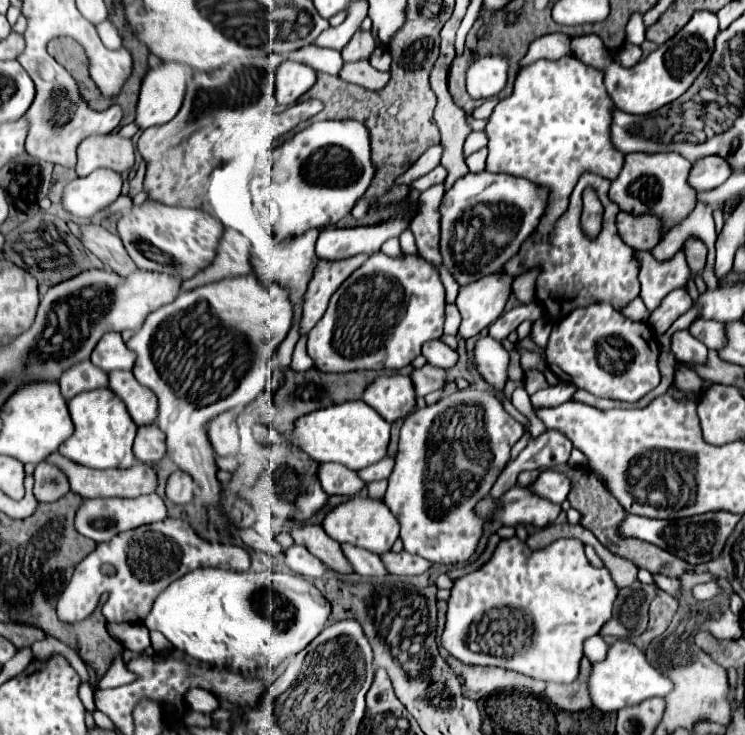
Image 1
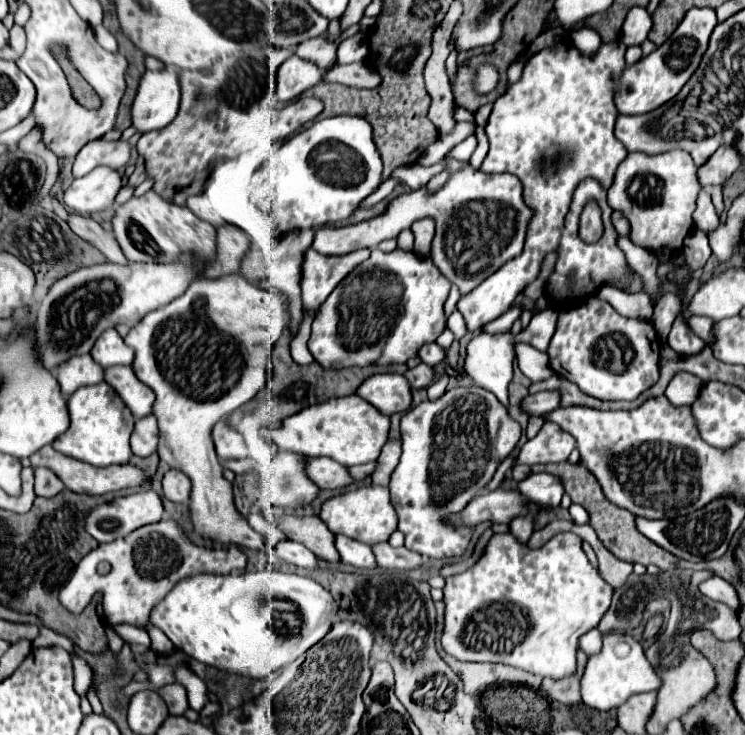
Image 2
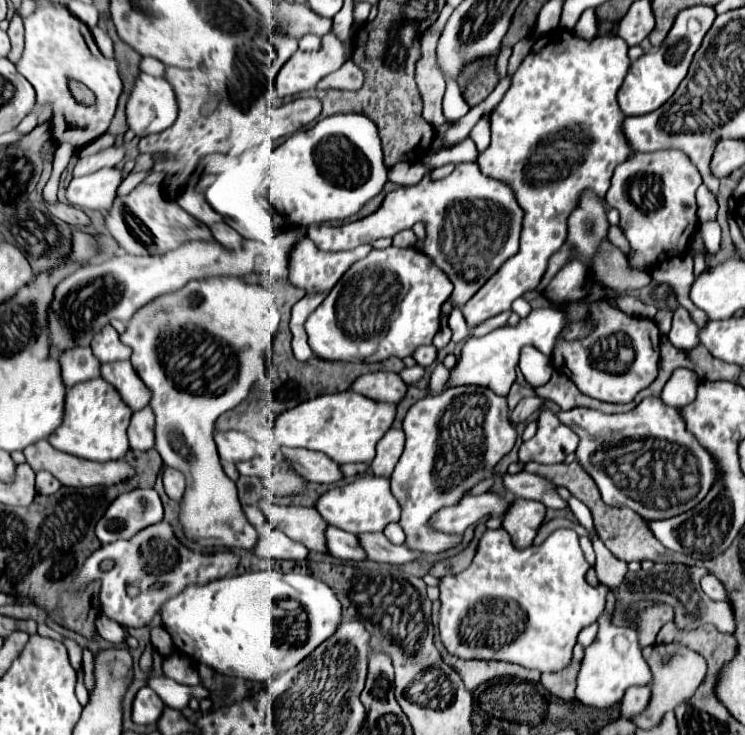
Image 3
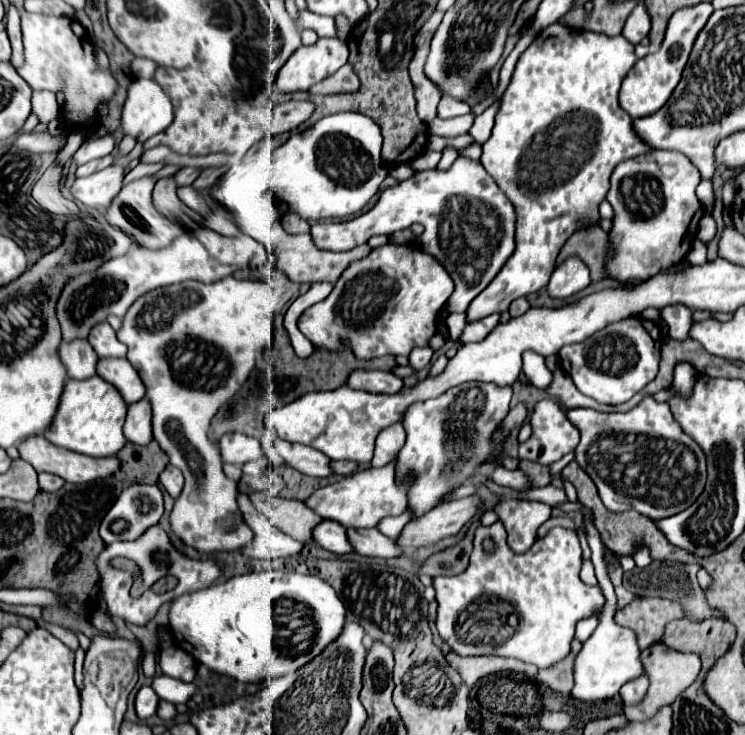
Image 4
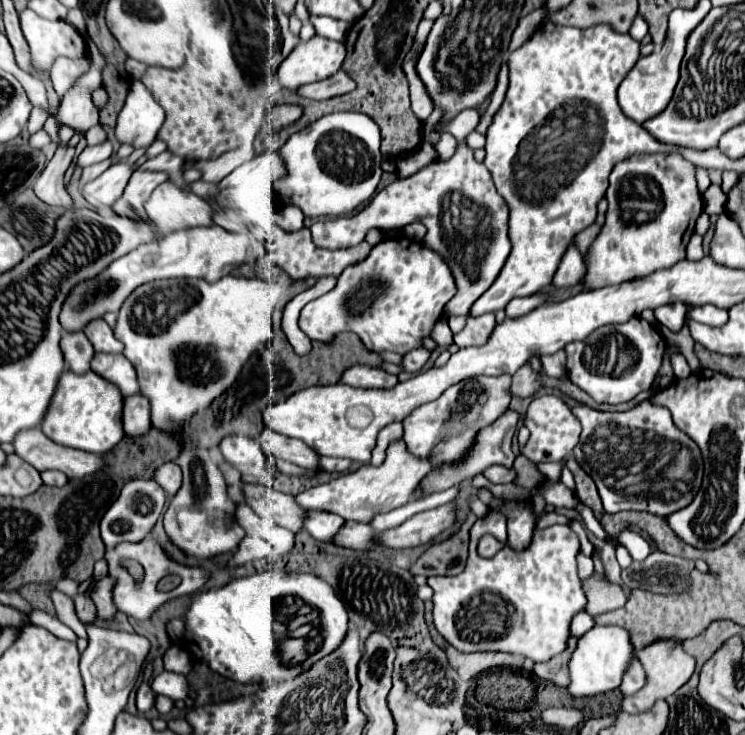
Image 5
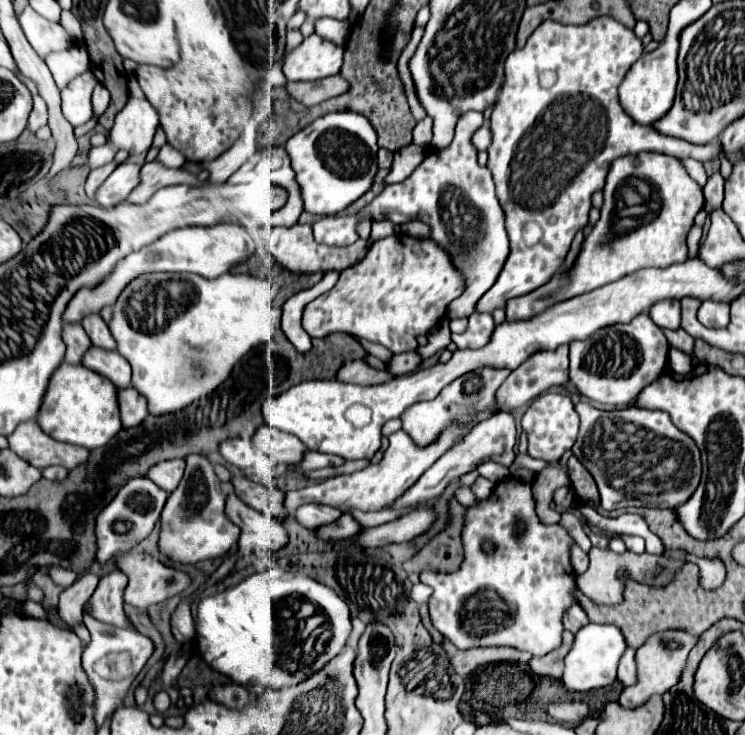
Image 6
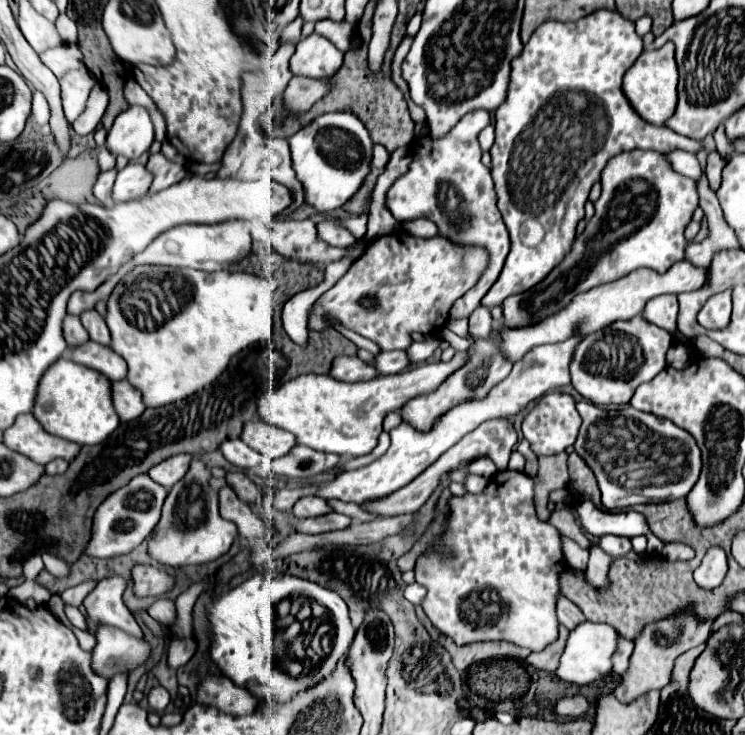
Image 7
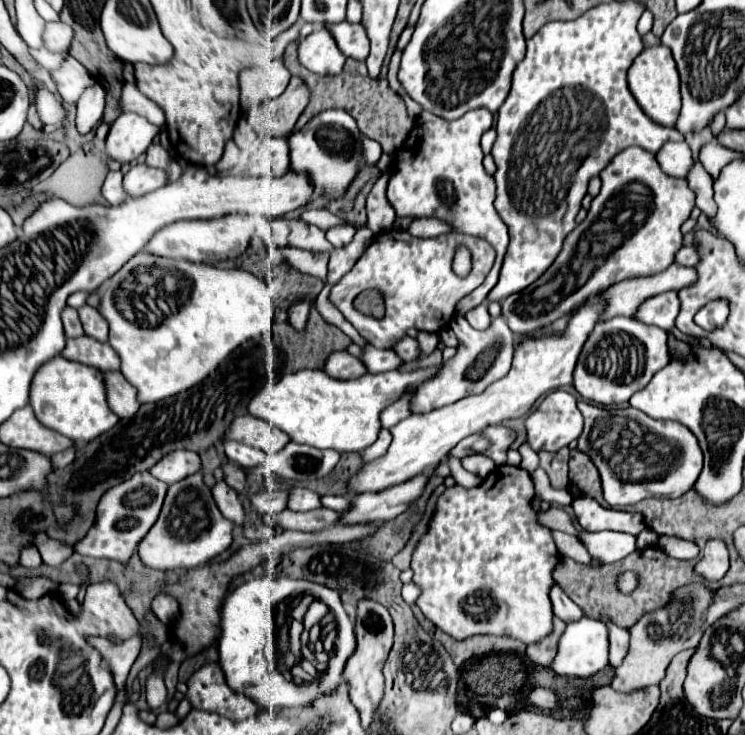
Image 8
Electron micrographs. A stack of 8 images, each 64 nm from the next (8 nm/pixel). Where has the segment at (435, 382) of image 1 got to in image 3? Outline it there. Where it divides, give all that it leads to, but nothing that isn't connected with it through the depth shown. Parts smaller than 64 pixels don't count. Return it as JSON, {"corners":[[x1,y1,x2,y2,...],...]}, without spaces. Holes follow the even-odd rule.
{"corners":[[412,366,412,368,404,368,404,370,400,372,400,378,402,378,406,384,416,384,416,382,420,382,420,380,424,378,424,374,426,374,426,370,424,370,422,366]]}

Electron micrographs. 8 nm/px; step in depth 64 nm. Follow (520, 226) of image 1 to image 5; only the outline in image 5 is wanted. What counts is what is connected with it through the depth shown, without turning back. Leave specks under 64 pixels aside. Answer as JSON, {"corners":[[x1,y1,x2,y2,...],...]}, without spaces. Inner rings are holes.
{"corners":[[474,108,462,110,449,122,451,134,458,140,458,150,448,162,434,162,404,180,392,182,390,186,380,190,364,210,354,216,314,222,310,226,314,244,318,248,344,250,348,246,360,244,372,228,392,232,416,220,422,220,427,228,424,246,444,258,456,280,458,292,446,304,446,312,468,316,470,306,482,296,482,292,486,292,486,288,492,286,512,250,508,238,508,204,496,192,486,166,476,162,472,156,472,148,464,144,466,134,476,128,478,120,480,114]]}

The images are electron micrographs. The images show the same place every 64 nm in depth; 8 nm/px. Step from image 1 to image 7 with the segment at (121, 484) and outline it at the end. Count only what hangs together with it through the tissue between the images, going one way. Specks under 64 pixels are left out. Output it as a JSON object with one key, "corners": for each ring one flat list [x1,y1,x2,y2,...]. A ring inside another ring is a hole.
{"corners":[[32,414,18,418,18,422,14,422,14,426,4,432,4,444,42,466,56,458,72,462,80,454,78,444,46,434]]}

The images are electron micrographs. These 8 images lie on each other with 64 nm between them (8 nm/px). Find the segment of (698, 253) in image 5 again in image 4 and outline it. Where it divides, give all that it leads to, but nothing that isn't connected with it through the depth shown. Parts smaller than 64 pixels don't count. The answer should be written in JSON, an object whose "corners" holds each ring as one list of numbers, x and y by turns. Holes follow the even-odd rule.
{"corners":[[694,239,686,259,693,265,702,265,707,262,707,247,699,239]]}

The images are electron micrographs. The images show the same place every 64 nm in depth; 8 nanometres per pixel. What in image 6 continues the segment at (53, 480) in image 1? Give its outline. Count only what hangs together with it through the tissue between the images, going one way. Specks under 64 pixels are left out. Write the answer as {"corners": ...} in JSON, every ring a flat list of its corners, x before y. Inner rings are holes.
{"corners":[[48,466,46,470,42,470,42,476,46,480,56,480,56,482,62,482,66,476,68,476,68,470,62,468,62,466]]}

